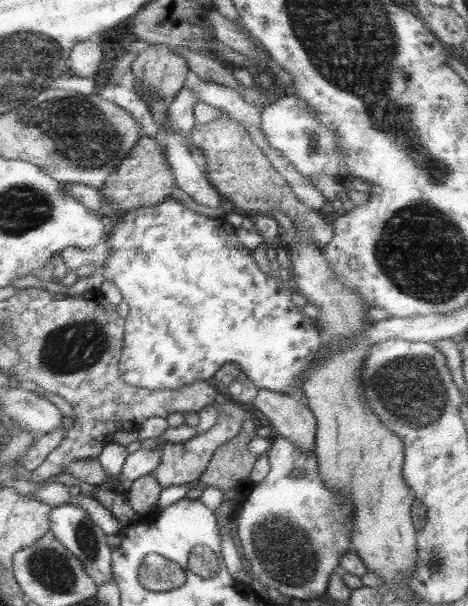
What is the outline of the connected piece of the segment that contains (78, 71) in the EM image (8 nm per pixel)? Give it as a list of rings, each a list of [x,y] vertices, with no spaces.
[[[94,39],[74,44],[66,60],[66,70],[74,78],[83,78],[96,72],[102,58],[103,48]]]

